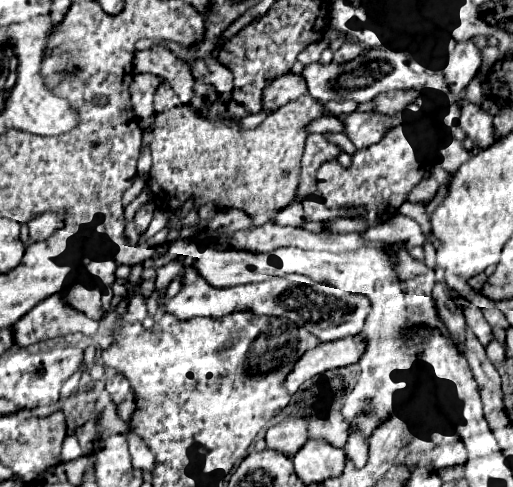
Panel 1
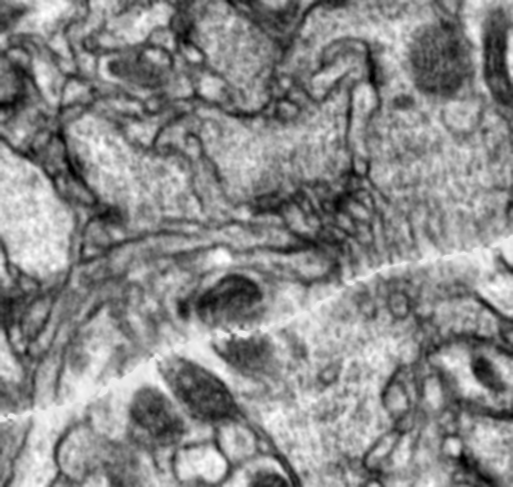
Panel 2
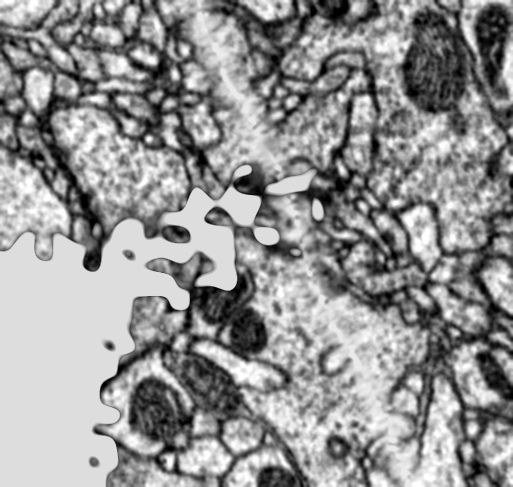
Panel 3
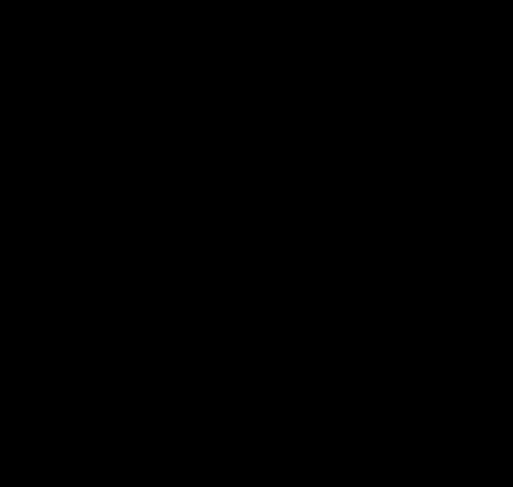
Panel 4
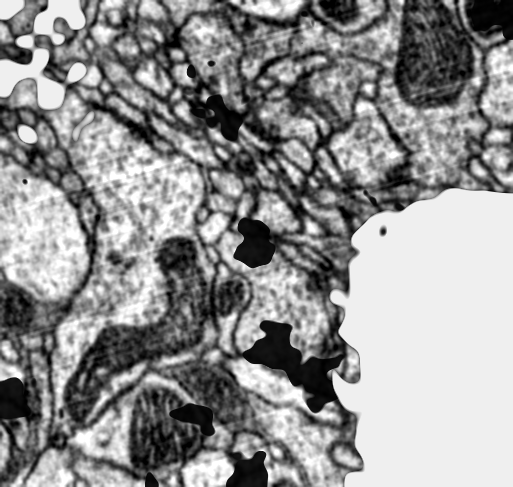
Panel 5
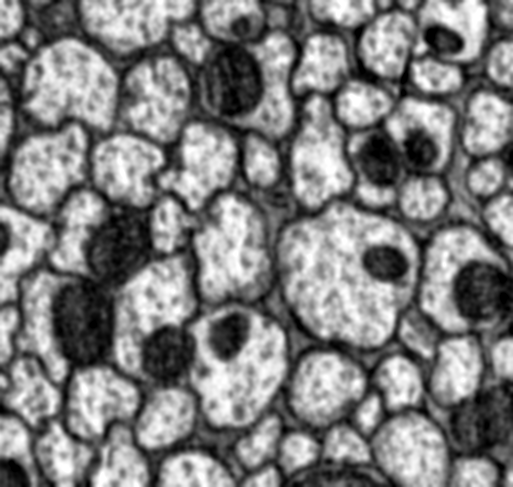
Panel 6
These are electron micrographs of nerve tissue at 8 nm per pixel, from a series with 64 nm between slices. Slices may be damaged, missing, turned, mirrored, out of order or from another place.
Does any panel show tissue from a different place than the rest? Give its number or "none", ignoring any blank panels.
6

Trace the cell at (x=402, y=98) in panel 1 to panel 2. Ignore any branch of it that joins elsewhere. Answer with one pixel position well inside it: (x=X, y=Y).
(x=127, y=105)

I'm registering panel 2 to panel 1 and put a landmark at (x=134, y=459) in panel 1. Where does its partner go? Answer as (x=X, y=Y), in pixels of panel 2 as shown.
(x=386, y=458)

